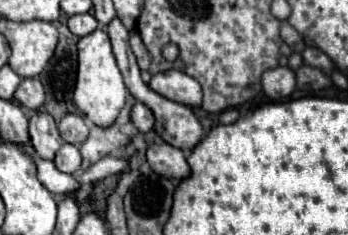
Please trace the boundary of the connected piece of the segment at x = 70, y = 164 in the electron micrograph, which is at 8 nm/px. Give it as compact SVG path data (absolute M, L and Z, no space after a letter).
M63 144L55 156L55 166L61 170L61 172L67 172L67 174L75 174L81 170L81 154L79 154L79 148L75 144Z

